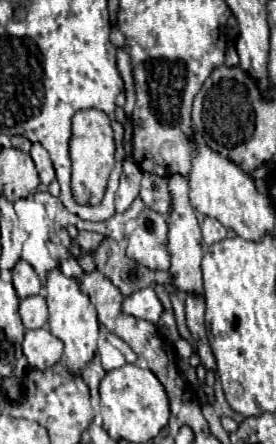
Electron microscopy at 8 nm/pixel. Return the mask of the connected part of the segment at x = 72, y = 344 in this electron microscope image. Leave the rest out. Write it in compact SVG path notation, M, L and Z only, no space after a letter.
M54 268L48 274L48 312L50 312L50 332L62 340L64 344L64 366L70 374L80 376L82 368L86 368L94 354L96 354L96 342L98 342L98 320L96 320L96 310L92 308L88 296L84 296L76 284L76 278L66 278L58 268Z

